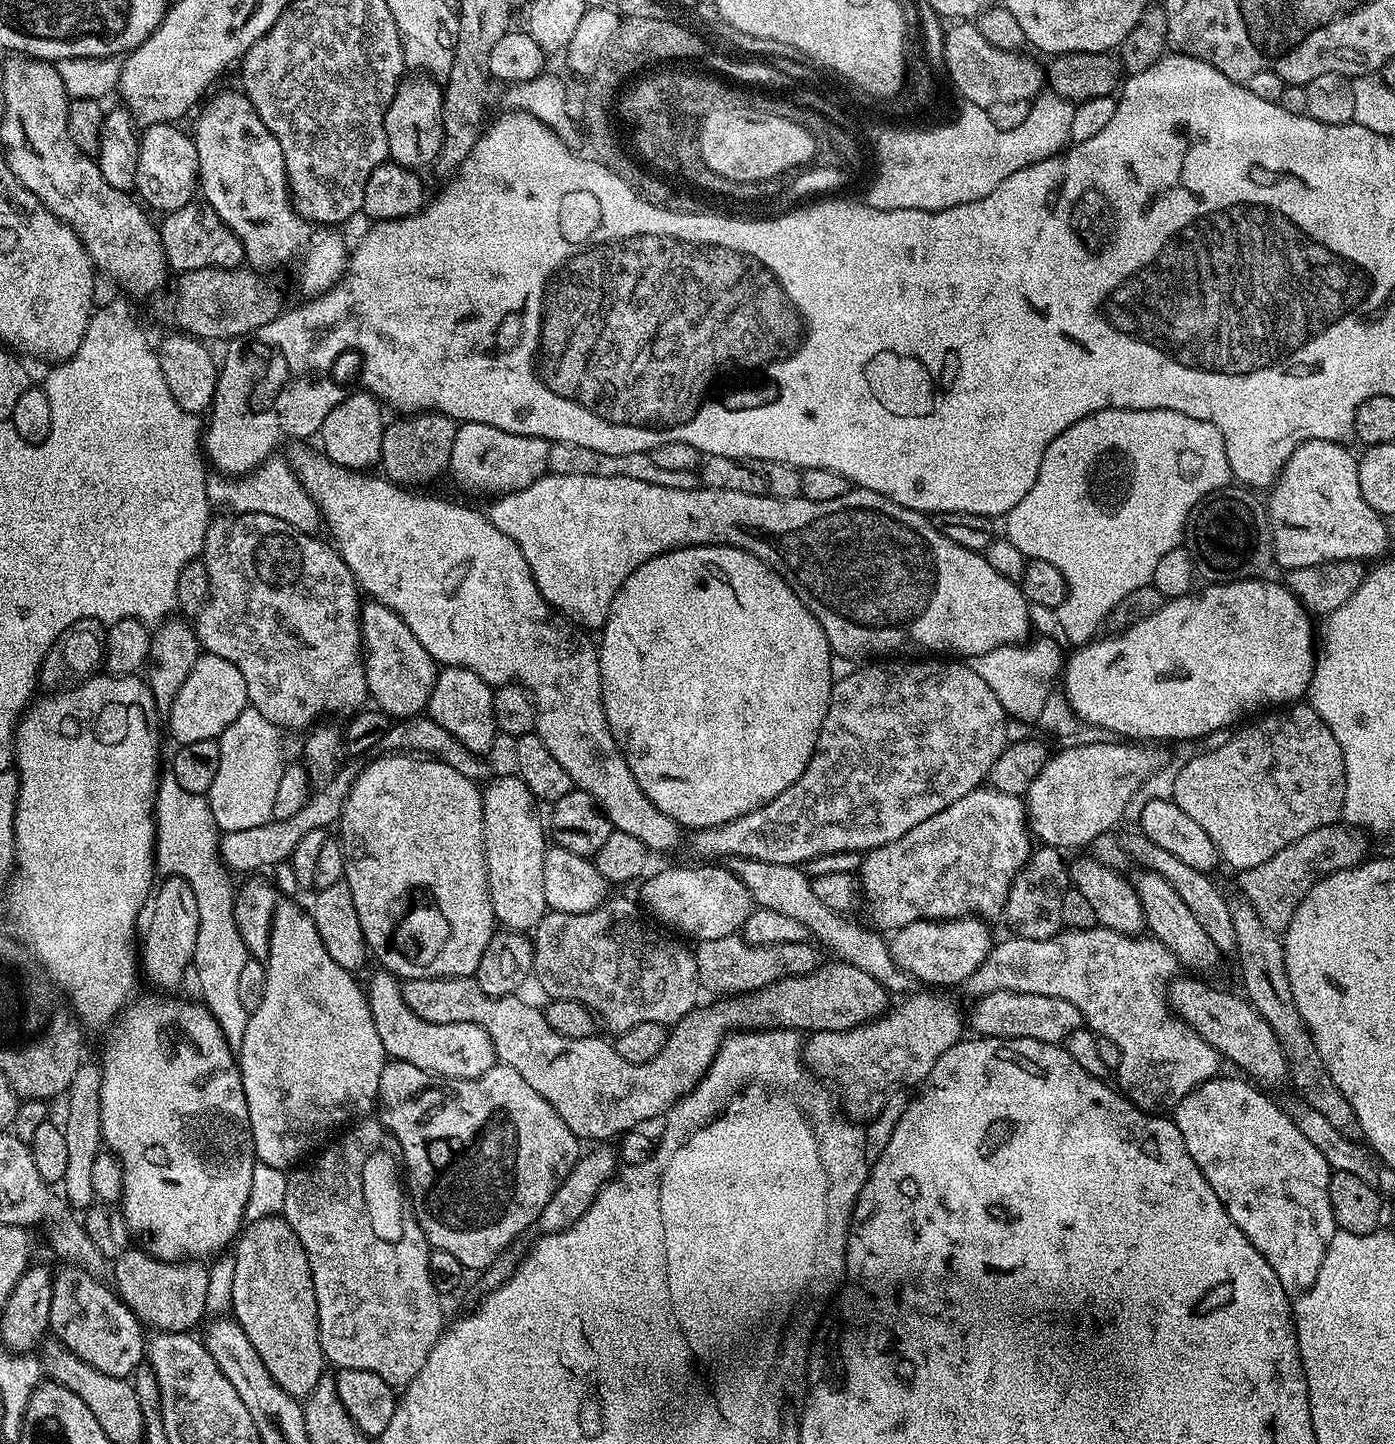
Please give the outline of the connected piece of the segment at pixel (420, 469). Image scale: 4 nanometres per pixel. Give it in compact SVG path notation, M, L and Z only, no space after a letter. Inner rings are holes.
M422 412L413 413L407 416L399 417L398 421L392 423L392 421L385 427L383 432L382 450L380 451L380 467L382 466L384 472L383 475L391 482L401 485L407 488L415 488L418 484L426 484L434 481L443 471L444 473L449 469L452 460L454 438L457 436L458 424L457 421L450 419L448 415L442 415L440 412Z

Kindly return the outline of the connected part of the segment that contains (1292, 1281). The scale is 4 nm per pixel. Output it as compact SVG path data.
M1217 1074L1212 1080L1207 1080L1205 1084L1199 1084L1193 1092L1186 1094L1186 1098L1182 1098L1182 1102L1178 1102L1178 1106L1174 1110L1174 1119L1182 1134L1182 1142L1186 1142L1186 1150L1190 1150L1190 1158L1194 1158L1194 1162L1198 1166L1198 1170L1202 1170L1206 1182L1210 1182L1210 1190L1214 1190L1214 1194L1218 1194L1218 1202L1222 1202L1226 1214L1230 1214L1234 1226L1238 1226L1238 1230L1242 1230L1242 1234L1246 1234L1246 1238L1255 1246L1258 1254L1262 1254L1262 1258L1266 1258L1266 1262L1270 1262L1274 1274L1278 1274L1278 1282L1282 1282L1282 1290L1286 1290L1289 1297L1295 1298L1306 1290L1310 1290L1310 1286L1314 1286L1314 1278L1318 1278L1318 1270L1322 1270L1322 1258L1326 1254L1326 1246L1330 1246L1330 1238L1334 1238L1334 1234L1338 1231L1334 1210L1330 1206L1330 1190L1328 1189L1333 1171L1329 1168L1326 1158L1322 1158L1322 1154L1318 1154L1316 1147L1304 1137L1302 1130L1298 1130L1298 1126L1294 1126L1294 1122L1288 1117L1287 1111L1283 1107L1279 1108L1270 1097L1263 1096L1263 1094L1268 1094L1261 1091L1255 1083L1244 1078L1235 1080L1232 1076L1224 1075Z

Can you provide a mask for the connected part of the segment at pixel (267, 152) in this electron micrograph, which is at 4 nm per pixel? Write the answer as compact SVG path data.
M243 91L220 92L217 96L211 96L203 101L199 109L200 117L196 120L196 132L194 131L200 171L198 192L203 203L212 207L218 218L222 218L226 226L230 226L238 242L242 242L245 261L253 269L280 268L291 260L300 259L300 265L296 268L296 280L305 292L303 295L311 298L329 292L348 271L349 245L344 245L344 240L336 233L339 231L335 227L317 226L315 223L312 225L308 221L311 219L297 212L288 191L288 175L282 158L282 146L278 146L278 138L270 134L270 130Z

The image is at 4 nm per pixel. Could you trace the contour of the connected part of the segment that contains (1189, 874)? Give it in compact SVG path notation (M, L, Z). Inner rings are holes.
M1143 834L1137 835L1137 840L1132 844L1132 852L1136 855L1140 866L1149 872L1162 874L1166 878L1166 882L1170 882L1170 886L1174 886L1178 898L1182 898L1182 902L1186 902L1186 906L1190 906L1190 914L1194 914L1194 918L1198 918L1202 930L1206 930L1206 934L1210 934L1210 942L1214 942L1214 946L1218 946L1218 950L1222 954L1235 953L1234 922L1230 922L1228 902L1225 893L1222 894L1216 889L1216 884L1212 881L1213 877L1209 873L1194 870L1194 866L1186 866L1186 862L1174 858L1174 854L1166 854L1166 850L1154 846L1154 842L1150 842Z

